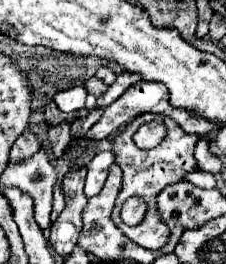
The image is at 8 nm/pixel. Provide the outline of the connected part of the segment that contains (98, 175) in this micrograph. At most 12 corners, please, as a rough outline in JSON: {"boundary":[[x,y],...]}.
{"boundary":[[110,151],[98,153],[88,163],[84,193],[94,197],[102,191],[108,167]]}

